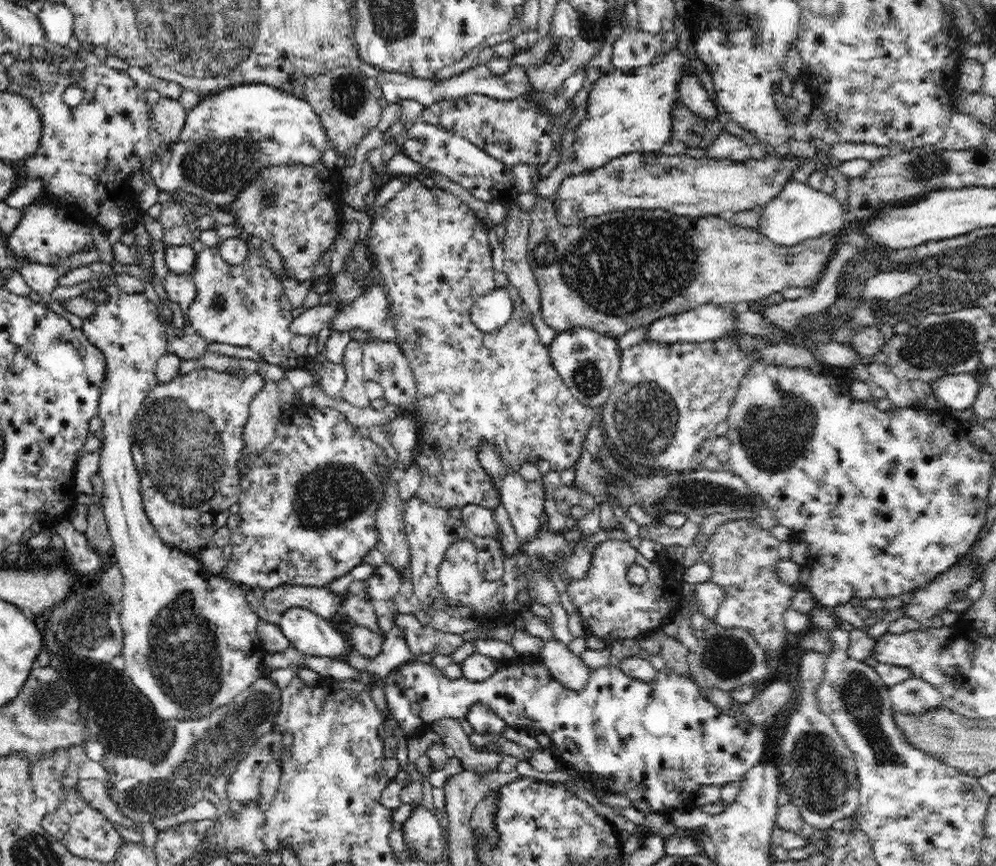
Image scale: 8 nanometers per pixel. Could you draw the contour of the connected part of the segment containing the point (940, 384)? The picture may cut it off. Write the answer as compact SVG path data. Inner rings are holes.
M962 373L961 375L948 375L930 383L935 398L941 400L951 408L953 414L972 407L978 392L980 382L973 373Z

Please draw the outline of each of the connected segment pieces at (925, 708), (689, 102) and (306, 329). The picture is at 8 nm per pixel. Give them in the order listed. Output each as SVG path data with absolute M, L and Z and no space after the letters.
M916 677L890 687L888 695L893 709L902 715L918 717L944 705L943 695L932 684Z
M690 76L680 81L680 104L688 107L696 116L718 122L720 112L698 78Z
M333 298L325 305L317 305L306 309L296 317L289 326L294 335L317 337L324 326L330 324L331 318L341 309L342 302Z

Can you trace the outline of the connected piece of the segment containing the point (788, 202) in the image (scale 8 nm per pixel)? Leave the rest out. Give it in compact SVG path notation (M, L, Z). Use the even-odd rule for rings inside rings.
M788 180L781 195L770 200L768 205L758 210L760 221L757 232L773 244L792 247L803 241L825 235L840 235L845 225L844 208L832 195L812 188L808 183Z

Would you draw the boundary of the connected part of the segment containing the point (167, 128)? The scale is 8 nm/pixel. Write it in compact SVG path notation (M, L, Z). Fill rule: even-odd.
M153 97L152 119L155 131L160 135L164 147L178 142L186 122L187 110L178 99Z

